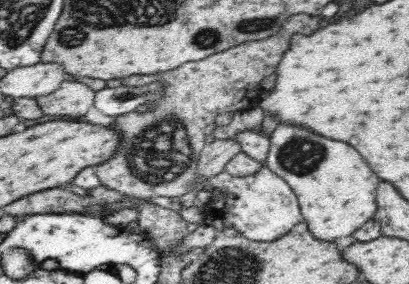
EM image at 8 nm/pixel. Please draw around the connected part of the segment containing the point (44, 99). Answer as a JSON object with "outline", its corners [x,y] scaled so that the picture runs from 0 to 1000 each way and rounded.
{"outline":[[[171,282],[154,285],[134,324],[86,349],[105,408],[188,415],[188,408],[205,408],[230,370],[230,338],[232,320],[218,303],[188,282]]]}

